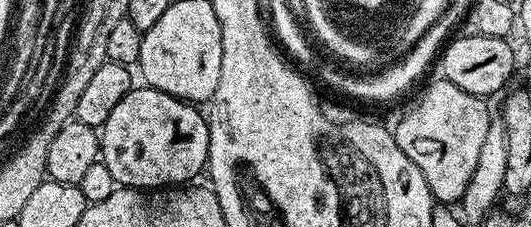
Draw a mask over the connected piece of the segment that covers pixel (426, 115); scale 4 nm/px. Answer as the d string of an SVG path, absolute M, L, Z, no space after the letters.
M436 77L400 117L399 124L393 127L401 153L421 169L421 177L425 177L425 185L429 185L431 198L436 204L458 204L473 178L493 116L487 103L486 98L457 89L453 81Z

